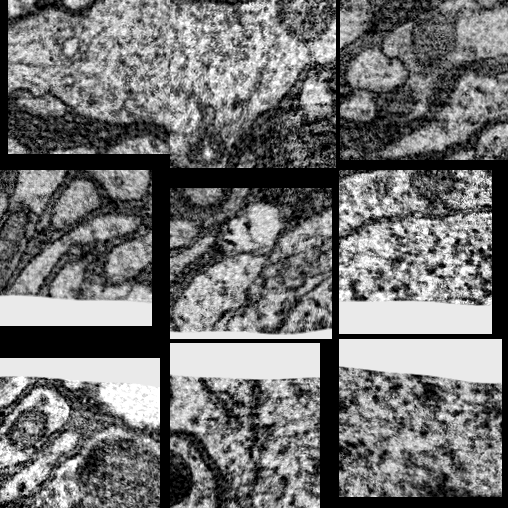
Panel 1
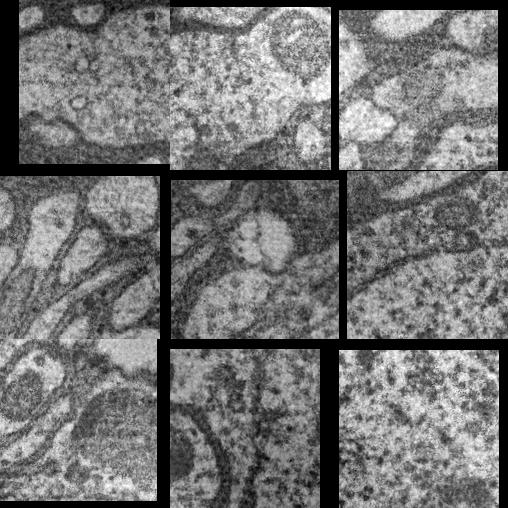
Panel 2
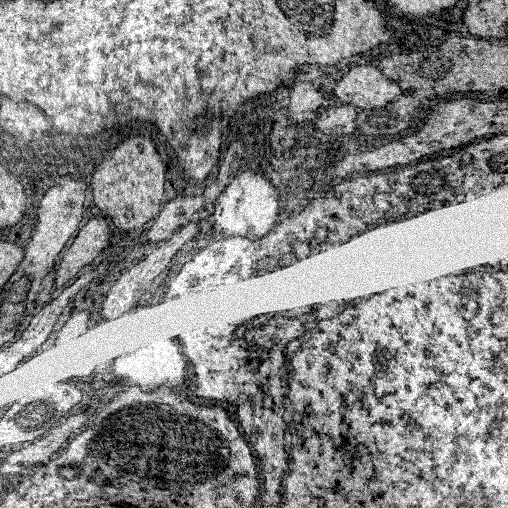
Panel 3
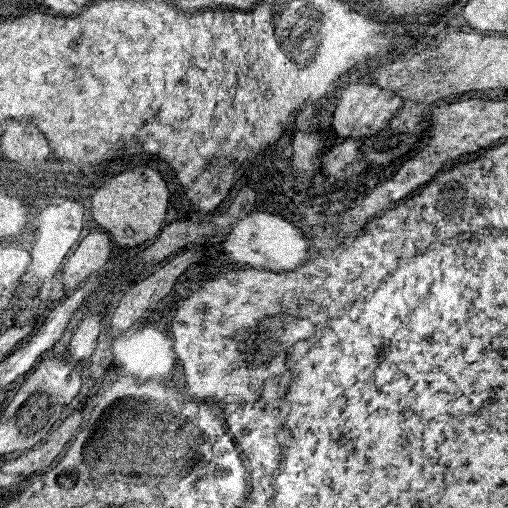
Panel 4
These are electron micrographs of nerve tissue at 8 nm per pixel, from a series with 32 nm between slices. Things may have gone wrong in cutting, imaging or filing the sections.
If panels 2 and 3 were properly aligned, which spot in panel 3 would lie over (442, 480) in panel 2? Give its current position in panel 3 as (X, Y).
(454, 487)

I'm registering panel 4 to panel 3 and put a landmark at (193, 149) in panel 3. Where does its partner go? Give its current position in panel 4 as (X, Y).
(201, 182)

